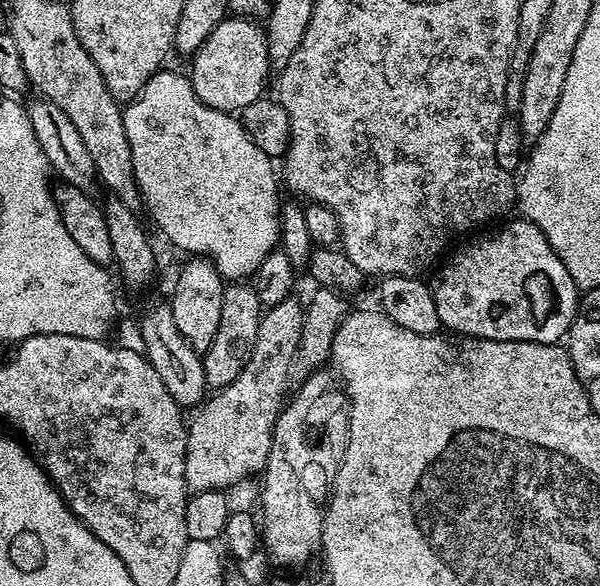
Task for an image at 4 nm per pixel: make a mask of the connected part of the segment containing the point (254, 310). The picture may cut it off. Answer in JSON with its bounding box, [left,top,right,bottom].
[202,282,261,390]

